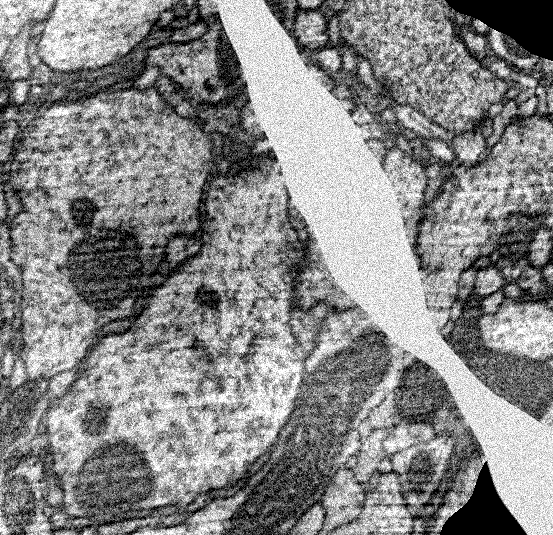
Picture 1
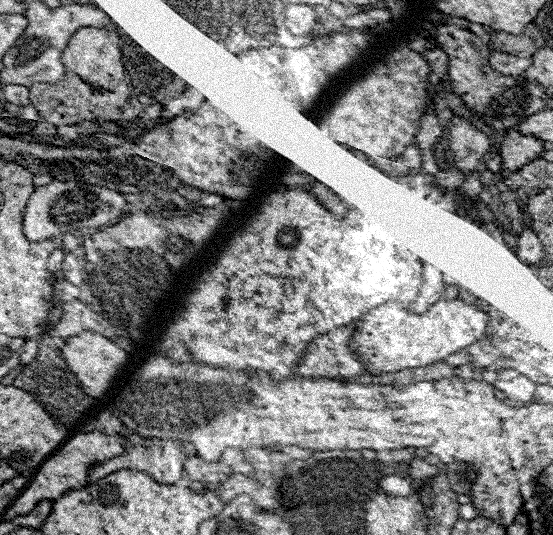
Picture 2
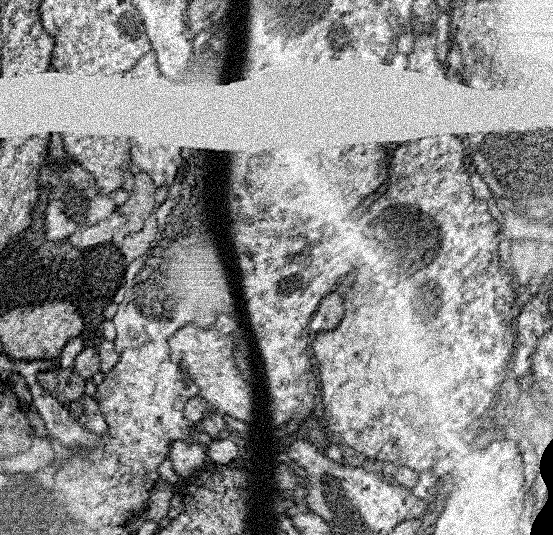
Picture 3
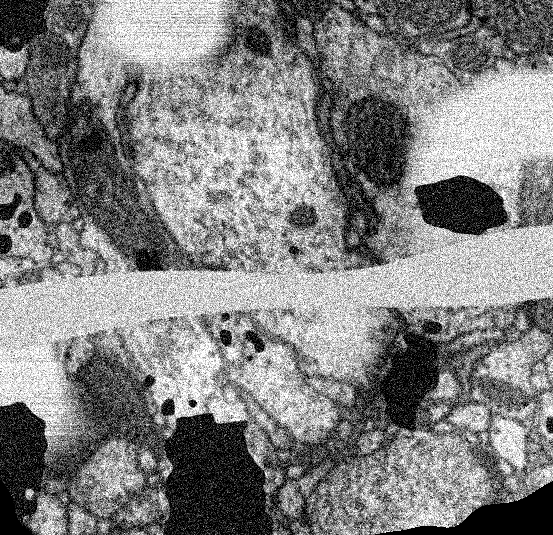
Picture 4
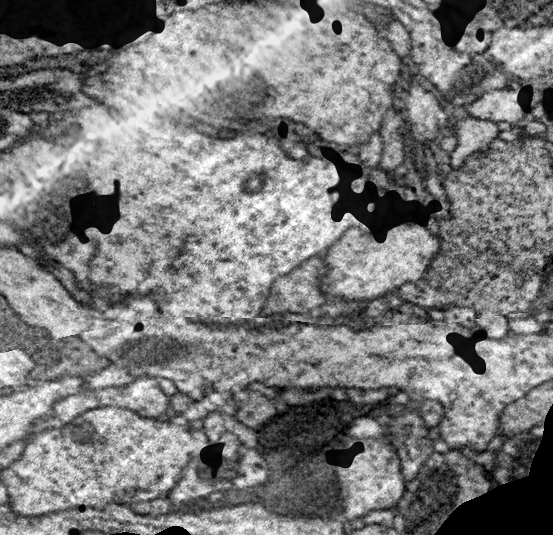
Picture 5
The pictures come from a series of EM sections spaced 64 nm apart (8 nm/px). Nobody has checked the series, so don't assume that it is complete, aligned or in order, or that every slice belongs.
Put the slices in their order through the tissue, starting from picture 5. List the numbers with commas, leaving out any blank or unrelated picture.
5, 2, 4, 1, 3

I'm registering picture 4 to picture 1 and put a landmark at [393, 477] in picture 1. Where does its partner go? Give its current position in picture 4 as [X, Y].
[44, 259]

